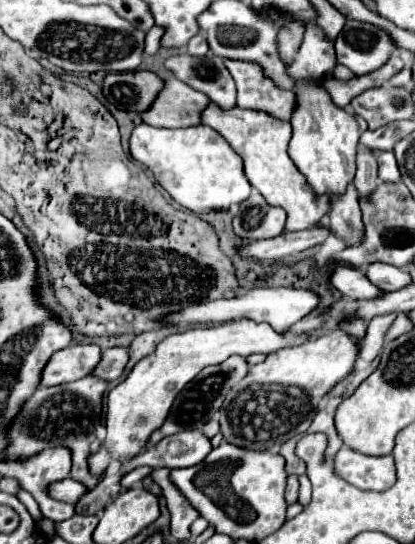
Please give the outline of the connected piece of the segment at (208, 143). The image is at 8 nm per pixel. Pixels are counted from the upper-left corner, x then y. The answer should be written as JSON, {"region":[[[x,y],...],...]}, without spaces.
{"region":[[[141,123],[131,135],[131,155],[149,167],[157,183],[183,207],[195,213],[209,213],[239,205],[251,195],[251,183],[243,173],[241,157],[211,127],[199,125],[189,129],[159,129]]]}

